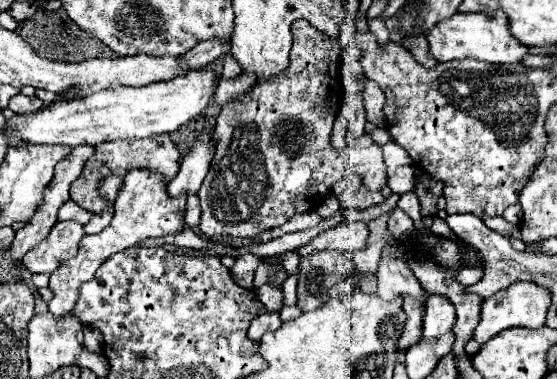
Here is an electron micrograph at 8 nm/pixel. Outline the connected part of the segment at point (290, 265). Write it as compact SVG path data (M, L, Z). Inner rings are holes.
M286 252L286 256L284 256L284 272L286 272L286 276L296 274L298 264L300 264L300 258L296 256L296 252Z

